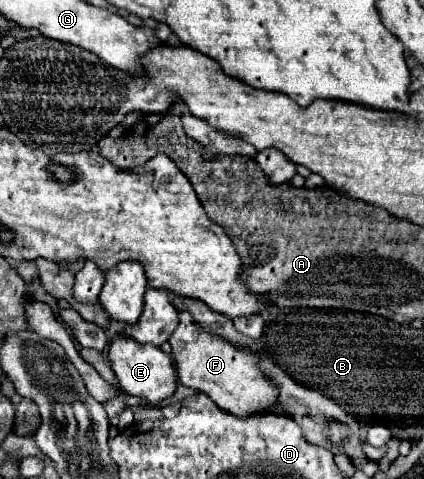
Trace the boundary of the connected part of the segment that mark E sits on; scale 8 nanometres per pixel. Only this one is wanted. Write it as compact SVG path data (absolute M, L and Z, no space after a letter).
M116 335L114 339L110 339L106 353L108 353L110 365L112 365L118 381L120 381L120 387L122 387L122 391L126 395L134 395L134 397L146 399L146 403L150 407L156 407L164 399L174 395L174 391L176 391L174 365L172 365L170 355L166 355L160 347L140 345L140 343L134 343L132 339Z

